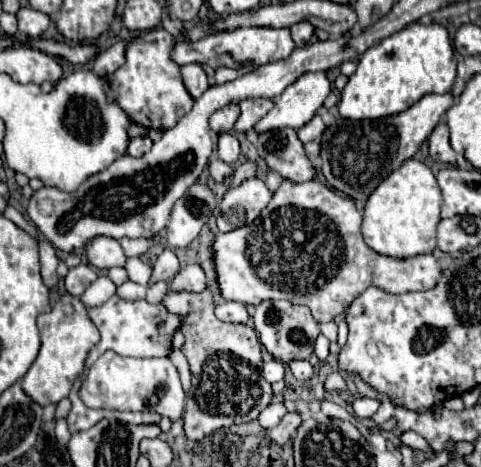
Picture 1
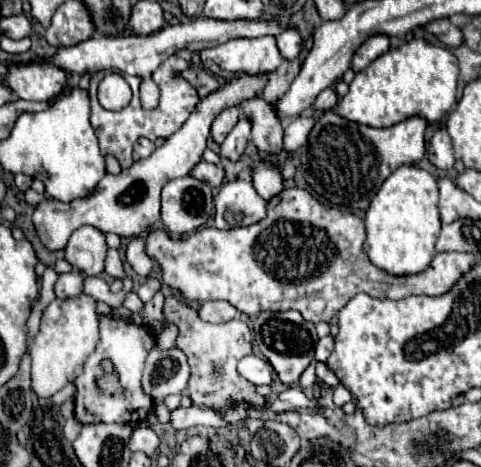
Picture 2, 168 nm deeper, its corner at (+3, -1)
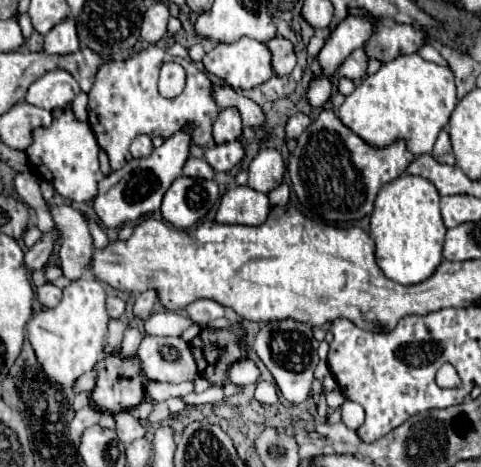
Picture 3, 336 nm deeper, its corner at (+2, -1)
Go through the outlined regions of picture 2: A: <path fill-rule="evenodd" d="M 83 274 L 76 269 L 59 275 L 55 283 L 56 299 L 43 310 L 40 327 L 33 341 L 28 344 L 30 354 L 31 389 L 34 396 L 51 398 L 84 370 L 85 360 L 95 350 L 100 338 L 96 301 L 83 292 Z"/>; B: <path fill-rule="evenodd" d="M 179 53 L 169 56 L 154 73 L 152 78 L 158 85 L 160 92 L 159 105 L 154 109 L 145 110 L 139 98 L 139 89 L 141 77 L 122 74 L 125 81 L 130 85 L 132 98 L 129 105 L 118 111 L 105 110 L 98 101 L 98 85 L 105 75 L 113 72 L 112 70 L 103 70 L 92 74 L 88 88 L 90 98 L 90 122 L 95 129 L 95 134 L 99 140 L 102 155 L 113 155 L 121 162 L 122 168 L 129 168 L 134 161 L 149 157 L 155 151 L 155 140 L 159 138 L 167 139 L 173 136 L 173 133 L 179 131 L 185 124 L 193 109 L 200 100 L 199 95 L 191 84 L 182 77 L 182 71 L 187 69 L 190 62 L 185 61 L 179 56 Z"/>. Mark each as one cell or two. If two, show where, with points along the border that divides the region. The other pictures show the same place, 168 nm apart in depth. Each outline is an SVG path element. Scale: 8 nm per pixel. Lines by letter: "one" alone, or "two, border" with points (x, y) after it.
A: two, border (83, 293), (68, 298), (56, 298)
B: two, border (154, 141), (142, 136), (132, 146), (131, 157), (134, 160)

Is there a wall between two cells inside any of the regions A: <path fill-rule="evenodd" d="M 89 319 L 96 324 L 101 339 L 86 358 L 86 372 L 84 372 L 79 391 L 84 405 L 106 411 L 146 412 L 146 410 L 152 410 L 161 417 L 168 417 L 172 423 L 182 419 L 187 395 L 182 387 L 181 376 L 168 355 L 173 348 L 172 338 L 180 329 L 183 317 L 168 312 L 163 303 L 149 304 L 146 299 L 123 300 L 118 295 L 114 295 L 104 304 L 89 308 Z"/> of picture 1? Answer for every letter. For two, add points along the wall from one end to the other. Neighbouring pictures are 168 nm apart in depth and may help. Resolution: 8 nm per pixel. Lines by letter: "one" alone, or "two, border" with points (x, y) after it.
A: two, border (167, 357), (136, 358), (121, 355), (111, 349), (107, 349), (86, 368)

